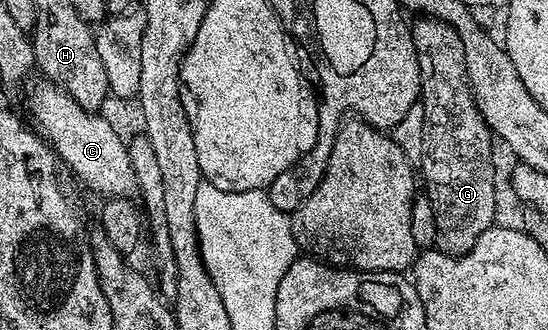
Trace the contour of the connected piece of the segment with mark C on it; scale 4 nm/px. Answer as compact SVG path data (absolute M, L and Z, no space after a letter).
M40 77L37 80L32 88L27 88L28 111L43 138L56 152L59 162L66 167L68 163L69 169L100 197L131 196L138 186L126 139L112 128L110 120L103 119L103 114L82 109L78 101L48 79Z

